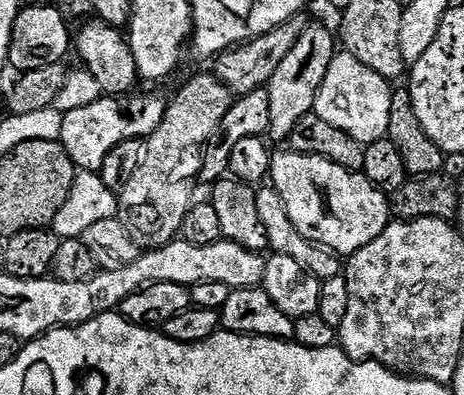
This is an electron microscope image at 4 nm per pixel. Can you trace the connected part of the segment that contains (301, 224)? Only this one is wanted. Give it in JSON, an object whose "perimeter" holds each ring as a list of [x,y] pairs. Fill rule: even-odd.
{"perimeter":[[[277,152],[272,159],[270,185],[282,195],[286,215],[290,215],[294,227],[315,245],[323,245],[344,259],[378,239],[390,223],[390,201],[382,190],[364,178],[363,172],[351,173],[346,167],[321,157]]]}

